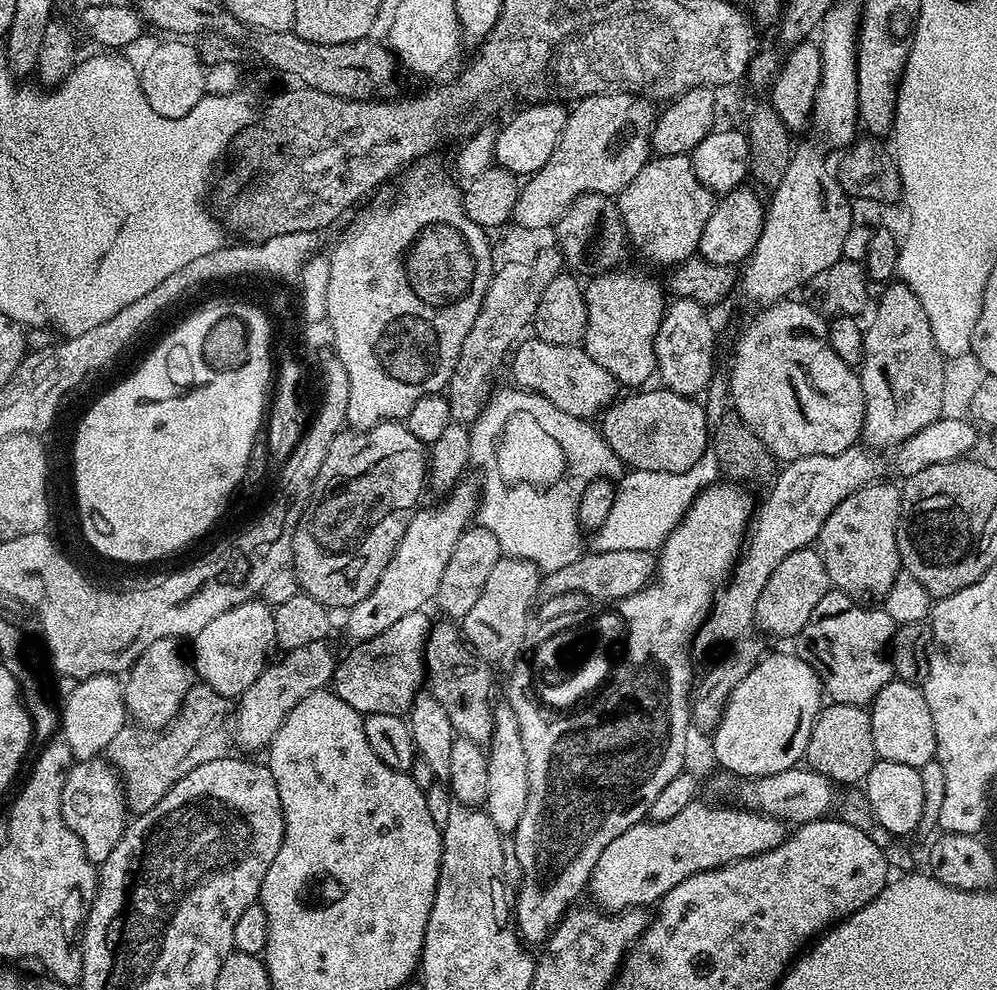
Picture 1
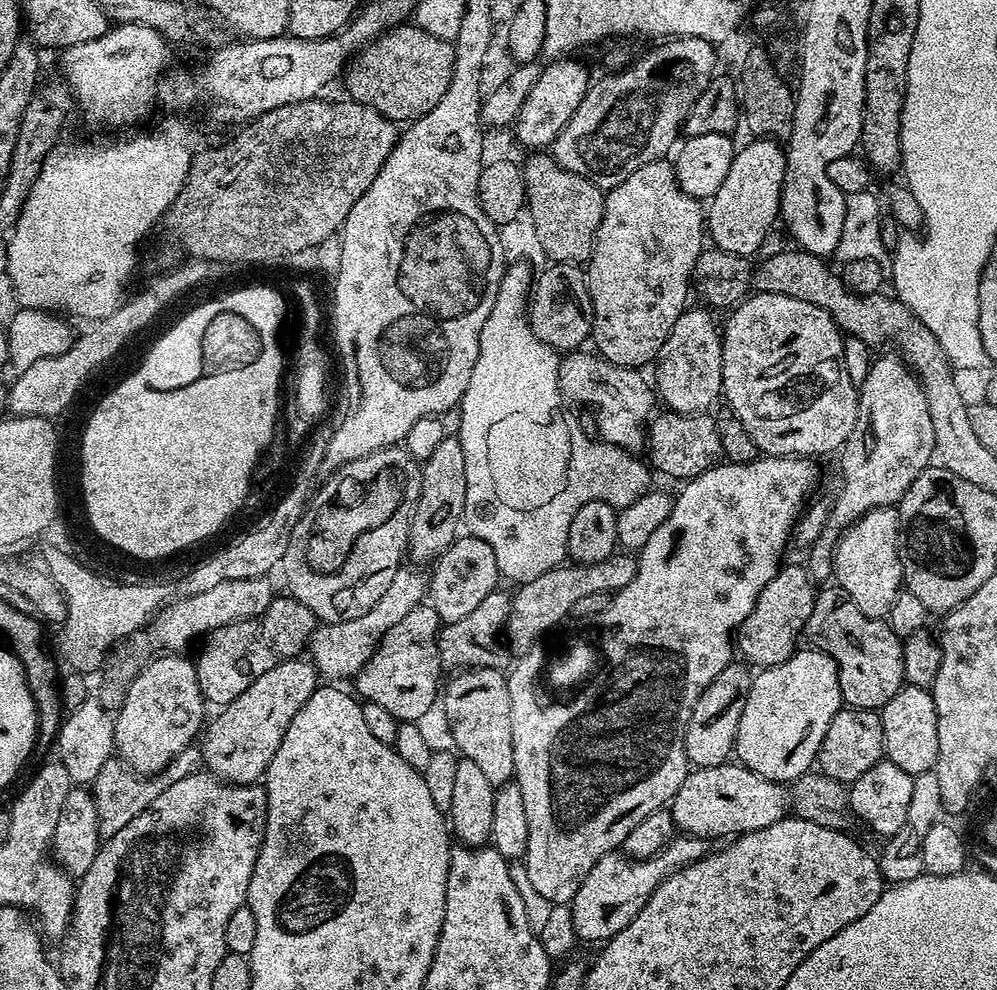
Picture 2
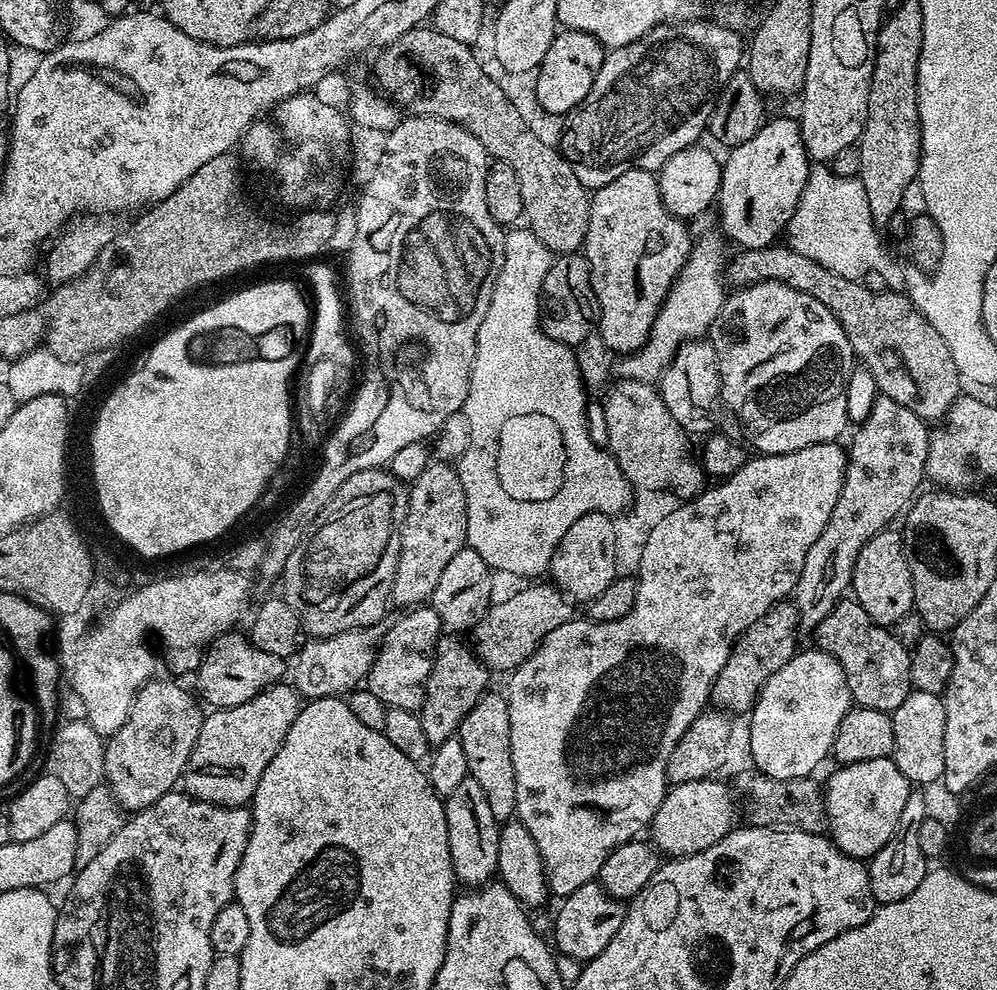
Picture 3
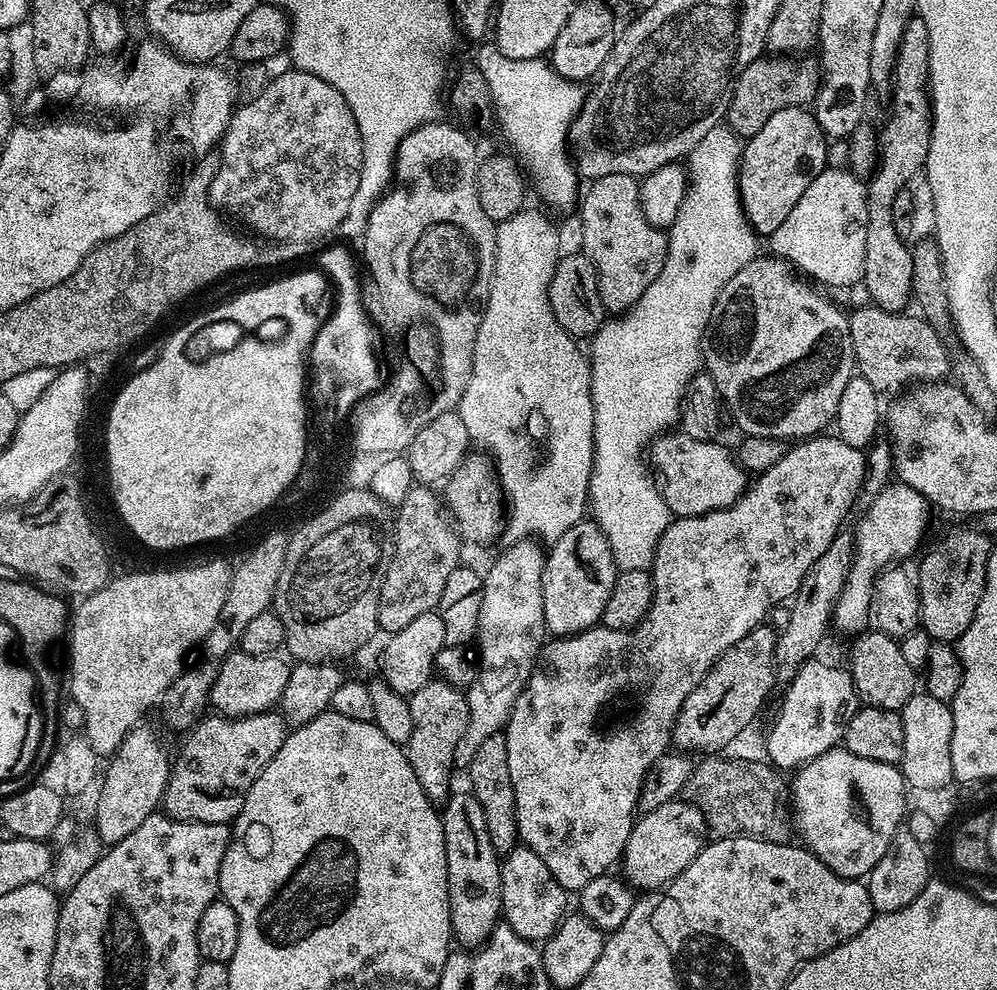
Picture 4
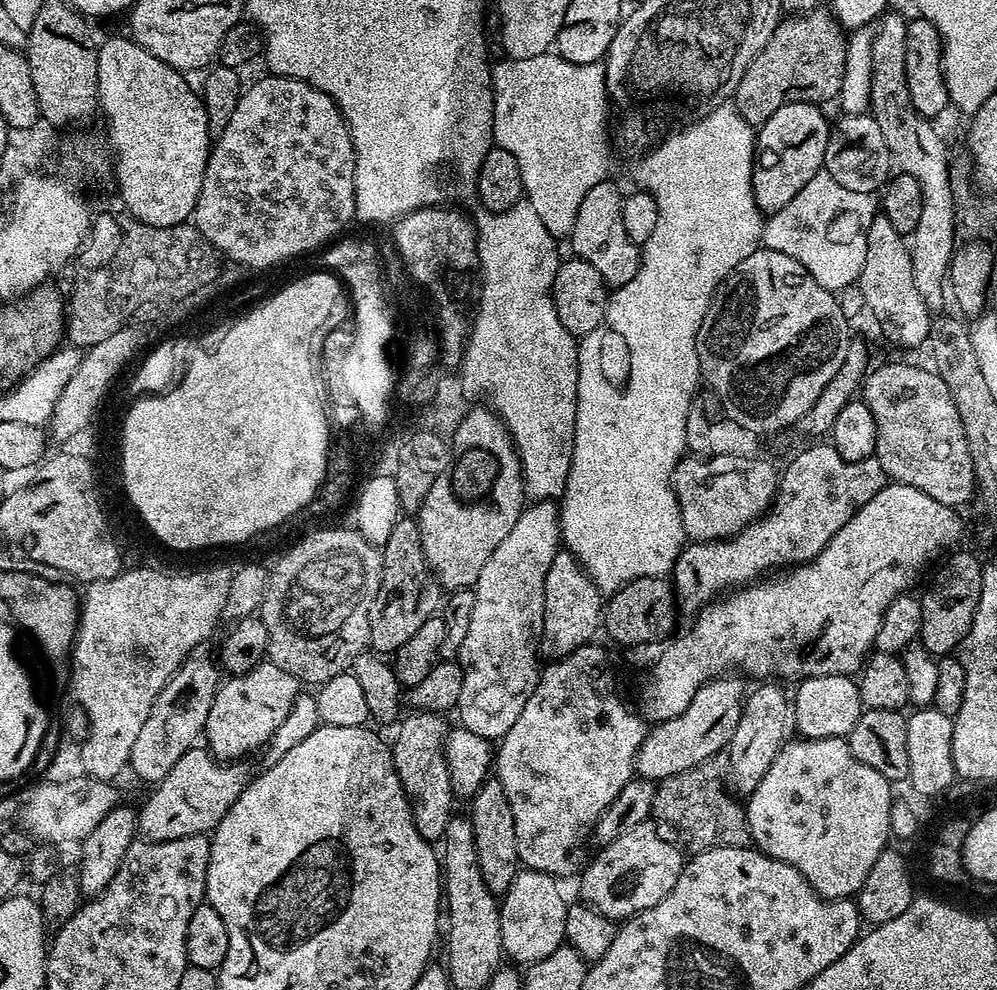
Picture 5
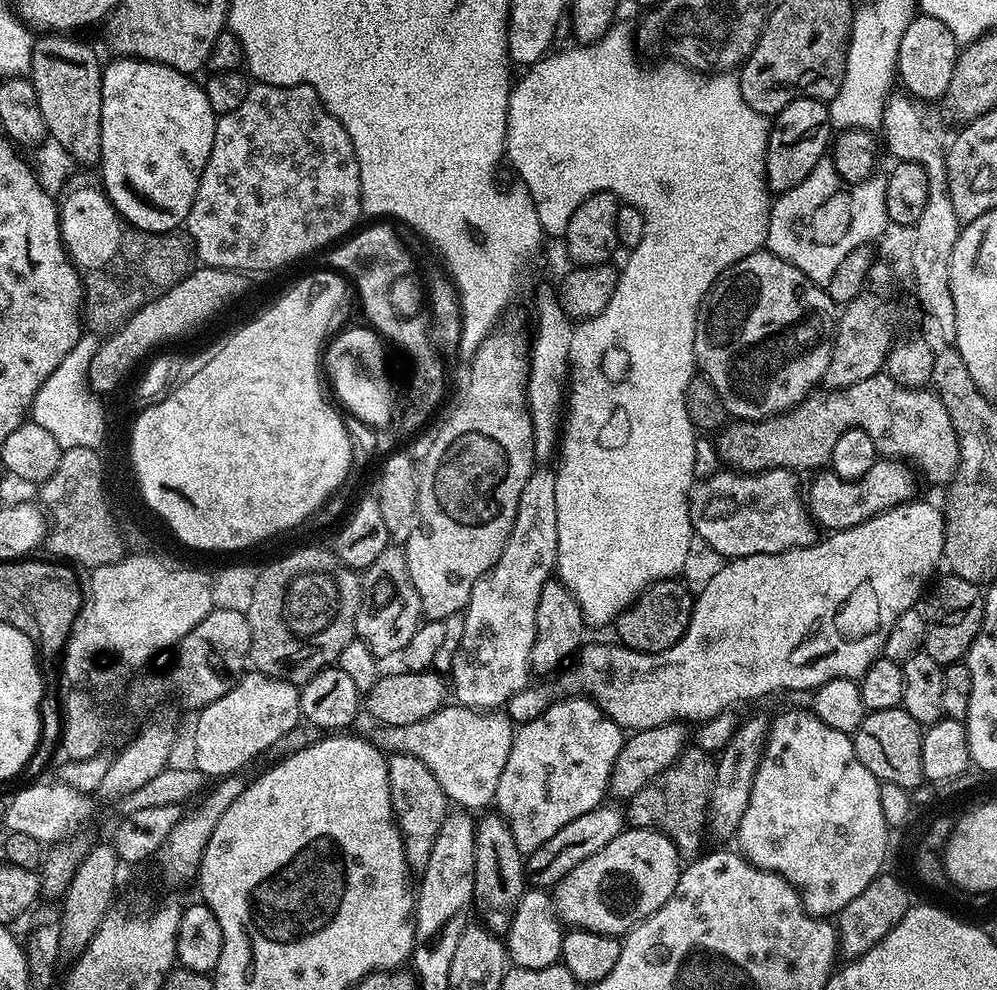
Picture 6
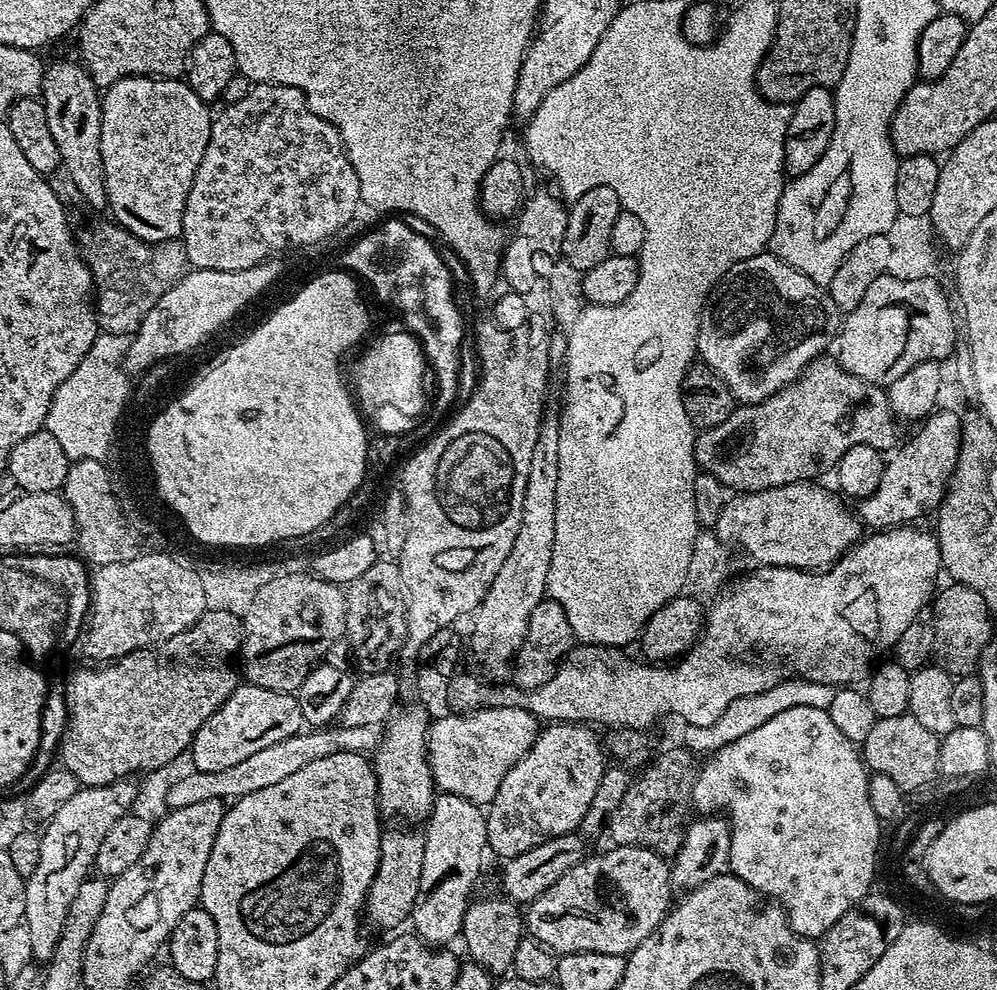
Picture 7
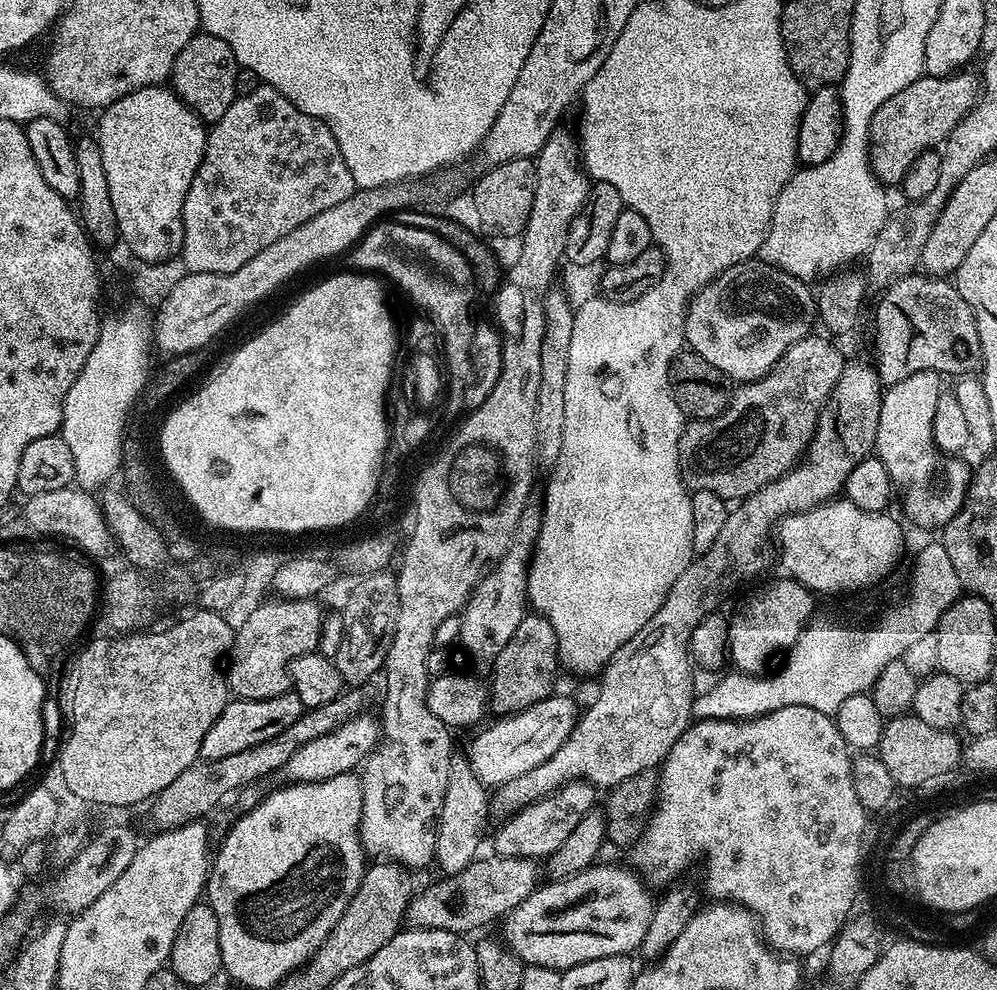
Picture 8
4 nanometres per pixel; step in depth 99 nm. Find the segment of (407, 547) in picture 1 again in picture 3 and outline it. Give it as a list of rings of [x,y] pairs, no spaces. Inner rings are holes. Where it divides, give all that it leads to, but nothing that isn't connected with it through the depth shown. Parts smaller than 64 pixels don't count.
[[[378,623],[372,624],[368,628],[355,628],[349,632],[333,636],[317,636],[305,639],[296,649],[296,655],[290,664],[292,687],[300,693],[305,701],[326,698],[327,696],[343,697],[361,687],[372,668],[385,631],[385,625]]]

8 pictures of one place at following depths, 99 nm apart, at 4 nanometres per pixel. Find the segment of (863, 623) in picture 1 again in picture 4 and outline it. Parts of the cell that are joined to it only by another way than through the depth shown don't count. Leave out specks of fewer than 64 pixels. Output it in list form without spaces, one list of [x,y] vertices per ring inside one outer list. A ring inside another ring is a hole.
[[[865,630],[855,637],[852,644],[852,657],[846,663],[847,671],[852,673],[852,681],[856,687],[856,694],[861,705],[870,708],[881,708],[891,712],[899,712],[910,702],[910,698],[918,691],[918,672],[906,663],[906,658],[902,658],[902,650],[899,643],[891,636],[882,634],[875,630]]]

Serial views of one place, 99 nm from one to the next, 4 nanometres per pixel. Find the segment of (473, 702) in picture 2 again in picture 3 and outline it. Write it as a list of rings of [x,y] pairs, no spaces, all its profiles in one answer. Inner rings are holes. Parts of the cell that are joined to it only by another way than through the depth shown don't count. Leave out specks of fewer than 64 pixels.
[[[492,695],[481,696],[466,718],[462,718],[458,741],[465,751],[468,775],[482,786],[494,818],[507,822],[516,816],[518,806],[518,782],[514,782],[514,762],[510,754],[510,714],[507,699],[503,695]]]

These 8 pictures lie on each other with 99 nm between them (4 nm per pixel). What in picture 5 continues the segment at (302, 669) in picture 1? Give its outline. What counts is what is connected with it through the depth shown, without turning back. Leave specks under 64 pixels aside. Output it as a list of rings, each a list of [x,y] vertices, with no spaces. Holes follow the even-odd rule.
[[[194,746],[166,774],[166,778],[155,785],[144,805],[136,813],[136,827],[145,840],[162,842],[187,836],[203,836],[211,833],[226,818],[226,810],[238,802],[238,794],[248,784],[250,771],[244,762],[217,760],[207,747]]]

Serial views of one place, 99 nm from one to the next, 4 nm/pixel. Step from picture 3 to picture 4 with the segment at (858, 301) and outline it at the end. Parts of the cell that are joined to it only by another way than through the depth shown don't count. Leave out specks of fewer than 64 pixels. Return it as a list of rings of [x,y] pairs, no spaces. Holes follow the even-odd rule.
[[[867,306],[857,307],[848,316],[856,368],[881,394],[899,394],[909,386],[940,382],[949,375],[950,351],[944,345],[945,337],[919,315],[908,315],[907,311],[888,312],[885,308]]]

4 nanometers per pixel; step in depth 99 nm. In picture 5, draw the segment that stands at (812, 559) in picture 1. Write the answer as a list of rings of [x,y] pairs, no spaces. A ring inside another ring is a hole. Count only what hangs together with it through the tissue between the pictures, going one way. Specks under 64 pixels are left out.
[[[736,674],[713,678],[701,686],[698,694],[694,694],[690,706],[686,706],[682,714],[649,727],[636,755],[636,772],[643,779],[659,782],[674,774],[682,774],[682,770],[690,770],[711,756],[721,755],[731,742],[734,730],[738,730],[738,720],[742,718],[746,695],[743,682]]]

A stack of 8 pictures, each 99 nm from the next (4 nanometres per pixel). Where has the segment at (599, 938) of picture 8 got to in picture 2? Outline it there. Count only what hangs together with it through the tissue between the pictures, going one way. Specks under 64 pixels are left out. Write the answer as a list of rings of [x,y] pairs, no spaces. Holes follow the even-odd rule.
[[[739,762],[693,767],[682,782],[678,794],[670,801],[672,817],[681,833],[701,838],[735,838],[746,832],[774,826],[774,822],[789,815],[790,792],[784,788],[787,787],[781,781],[762,778],[762,774]]]

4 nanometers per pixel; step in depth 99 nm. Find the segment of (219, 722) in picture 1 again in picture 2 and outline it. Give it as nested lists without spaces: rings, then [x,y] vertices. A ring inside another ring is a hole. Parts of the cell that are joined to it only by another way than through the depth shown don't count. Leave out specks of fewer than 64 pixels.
[[[193,746],[175,756],[161,773],[137,774],[128,767],[125,761],[119,758],[108,759],[90,785],[92,801],[100,819],[101,837],[107,838],[118,834],[118,830],[122,830],[122,826],[134,822],[134,818],[138,818],[138,814],[142,814],[142,810],[146,810],[146,806],[150,806],[150,802],[154,802],[154,798],[158,798],[158,794],[162,794],[162,790],[166,790],[166,786],[170,786],[174,782],[186,778],[191,772],[197,771],[201,760],[201,749]]]

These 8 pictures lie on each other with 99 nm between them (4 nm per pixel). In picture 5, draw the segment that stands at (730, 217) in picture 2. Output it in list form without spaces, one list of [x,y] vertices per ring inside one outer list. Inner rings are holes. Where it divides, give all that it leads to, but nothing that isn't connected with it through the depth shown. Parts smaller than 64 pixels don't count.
[[[790,102],[782,106],[782,110],[774,110],[766,122],[759,125],[756,132],[756,163],[752,165],[752,189],[756,205],[760,207],[761,212],[771,214],[782,210],[818,174],[824,167],[824,155],[826,154],[827,140],[830,133],[830,120],[824,117],[825,109],[823,107],[807,104],[806,102]]]

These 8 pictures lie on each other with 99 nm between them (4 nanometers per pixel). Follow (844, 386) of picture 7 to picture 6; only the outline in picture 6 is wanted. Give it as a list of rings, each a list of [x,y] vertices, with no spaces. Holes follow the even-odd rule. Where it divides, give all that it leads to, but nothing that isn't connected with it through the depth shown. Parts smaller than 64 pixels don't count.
[[[882,370],[845,388],[821,393],[821,396],[809,396],[791,412],[766,420],[729,423],[722,432],[724,456],[732,463],[729,465],[742,472],[791,468],[800,474],[811,473],[831,461],[838,438],[842,438],[848,428],[861,428],[874,438],[881,457],[910,462],[930,483],[944,486],[955,477],[960,464],[960,439],[956,437],[956,427],[946,406],[935,391],[900,383]]]

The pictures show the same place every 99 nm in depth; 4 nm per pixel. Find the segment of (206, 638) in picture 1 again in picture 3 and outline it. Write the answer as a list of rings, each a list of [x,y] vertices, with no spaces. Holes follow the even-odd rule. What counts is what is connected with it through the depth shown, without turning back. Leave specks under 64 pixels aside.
[[[237,630],[222,633],[218,639],[208,645],[194,679],[200,687],[198,696],[205,705],[213,709],[242,706],[242,702],[250,702],[259,692],[265,692],[271,684],[283,681],[286,676],[285,657],[278,654],[266,654],[266,650],[258,650],[247,635]]]

